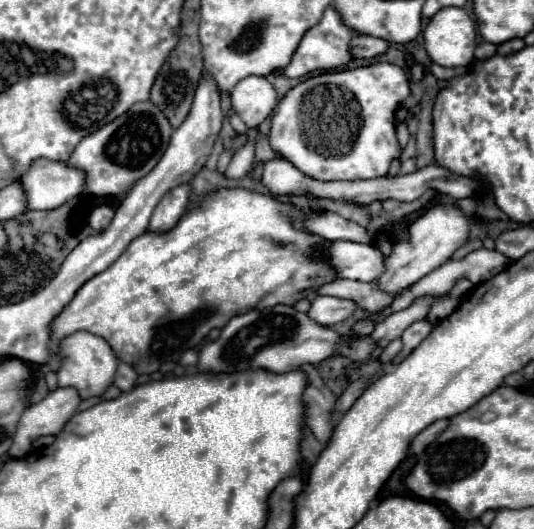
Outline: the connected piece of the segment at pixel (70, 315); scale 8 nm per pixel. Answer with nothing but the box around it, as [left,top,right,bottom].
[34,189,336,377]

